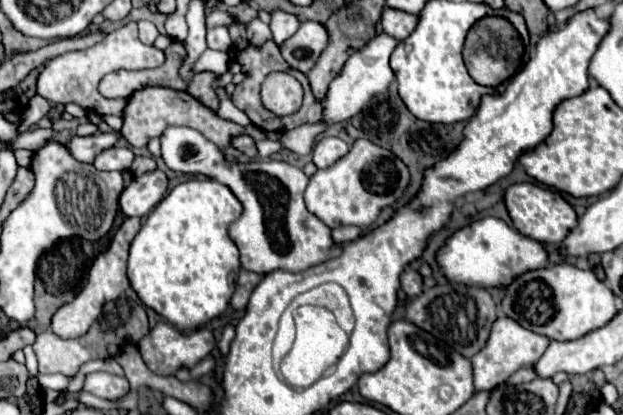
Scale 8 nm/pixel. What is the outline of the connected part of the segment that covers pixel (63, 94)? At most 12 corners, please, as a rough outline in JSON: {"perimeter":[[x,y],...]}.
{"perimeter":[[128,23],[84,51],[44,63],[38,95],[124,115],[128,99],[100,95],[104,75],[152,69],[164,51]]}

